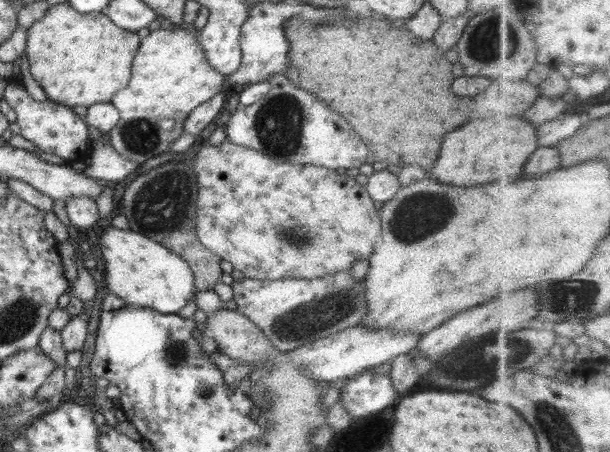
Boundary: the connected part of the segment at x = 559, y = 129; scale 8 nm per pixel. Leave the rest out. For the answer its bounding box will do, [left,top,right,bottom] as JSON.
[538,114,583,147]

